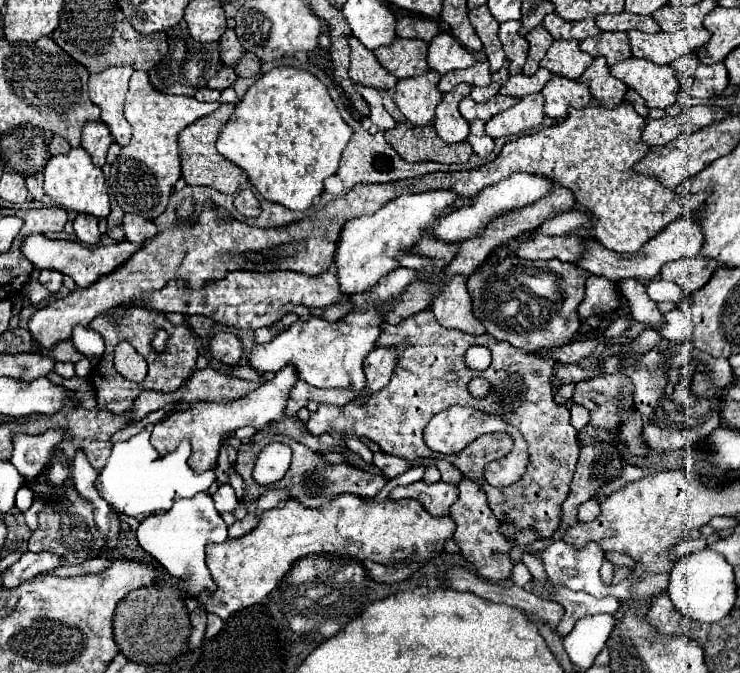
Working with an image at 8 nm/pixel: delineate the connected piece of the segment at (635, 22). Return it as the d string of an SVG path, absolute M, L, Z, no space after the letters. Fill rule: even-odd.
M630 12L620 14L600 14L596 16L596 26L606 32L628 32L628 30L642 30L642 32L660 32L660 26L652 20L652 16L638 16Z

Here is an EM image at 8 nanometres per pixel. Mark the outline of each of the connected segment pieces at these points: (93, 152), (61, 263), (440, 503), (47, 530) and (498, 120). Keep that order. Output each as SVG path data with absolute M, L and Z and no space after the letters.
M88 122L82 130L82 148L90 154L96 166L106 164L106 152L112 144L112 134L102 122Z
M28 236L22 244L24 256L34 264L34 268L38 268L38 270L50 268L50 270L68 274L68 276L72 276L72 280L76 282L78 288L88 288L100 276L106 276L106 274L114 272L116 268L120 268L140 246L142 244L132 244L128 240L116 242L112 246L84 246L78 242L68 242L68 240L48 240L44 236Z
M414 482L414 484L408 484L408 486L392 488L388 498L390 500L414 498L426 508L428 514L432 514L432 516L448 516L450 506L458 498L458 488L454 484L446 484L446 482L436 482L436 484Z
M68 490L64 494L64 500L70 502L72 506L64 506L62 504L54 504L54 502L46 502L42 512L38 514L40 518L40 528L36 532L32 532L30 540L28 540L28 550L30 552L52 552L58 554L66 566L76 566L82 564L88 558L100 558L102 550L106 548L106 536L102 536L102 532L98 530L96 522L94 522L94 508L90 506L90 502L86 502L82 496L78 496L76 490Z
M530 94L518 100L518 104L510 110L504 110L496 114L492 120L486 122L484 132L490 138L502 138L502 136L514 136L520 132L526 132L530 128L538 128L544 118L544 96L542 94Z

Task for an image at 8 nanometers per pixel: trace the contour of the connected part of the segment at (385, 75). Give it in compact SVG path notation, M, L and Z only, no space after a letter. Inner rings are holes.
M350 38L350 48L352 48L352 62L350 62L350 78L356 84L372 86L378 90L392 90L398 82L396 76L390 76L388 70L380 66L376 56L358 40Z

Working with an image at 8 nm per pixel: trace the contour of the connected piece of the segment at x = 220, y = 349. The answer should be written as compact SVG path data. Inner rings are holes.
M218 332L210 338L208 352L212 354L214 360L228 364L228 366L234 366L242 354L242 344L240 344L240 338L236 338L234 334Z

